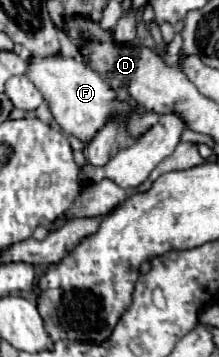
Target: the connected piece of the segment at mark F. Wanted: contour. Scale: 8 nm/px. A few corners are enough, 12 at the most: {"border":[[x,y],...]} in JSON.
{"border":[[32,57],[62,131],[90,143],[110,119],[140,139],[158,121],[90,65]]}

